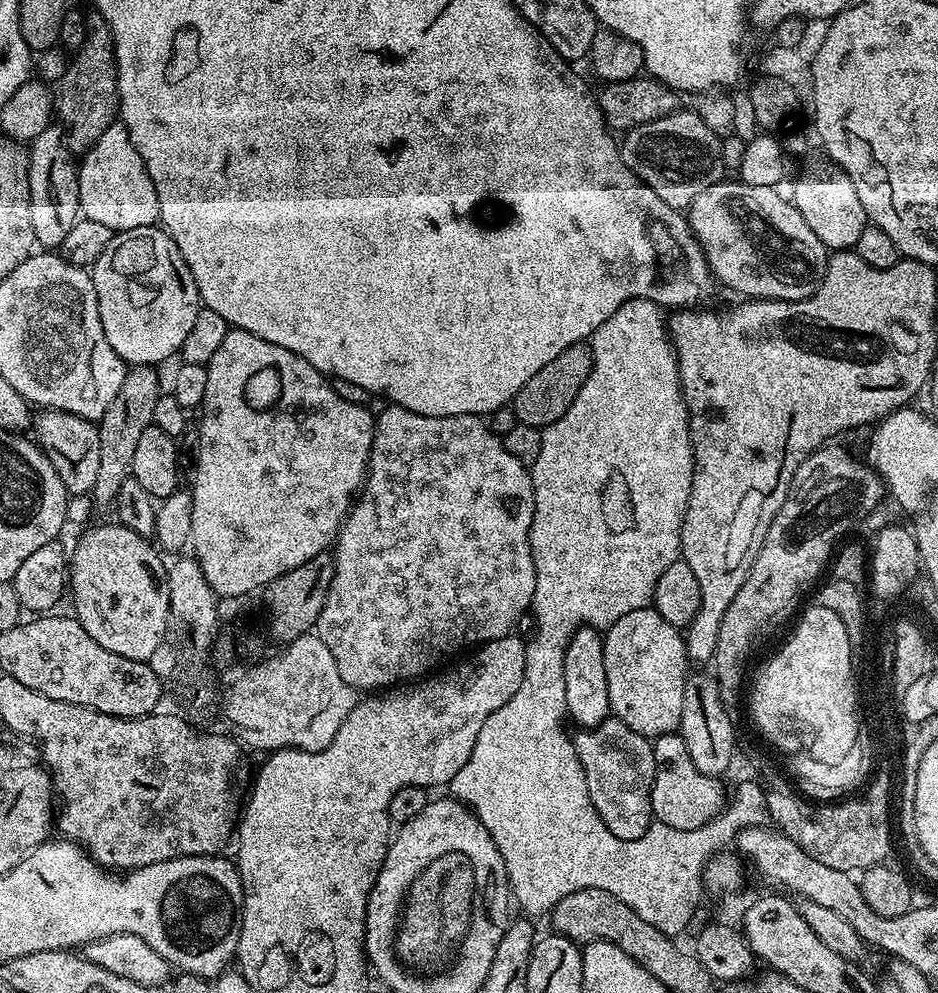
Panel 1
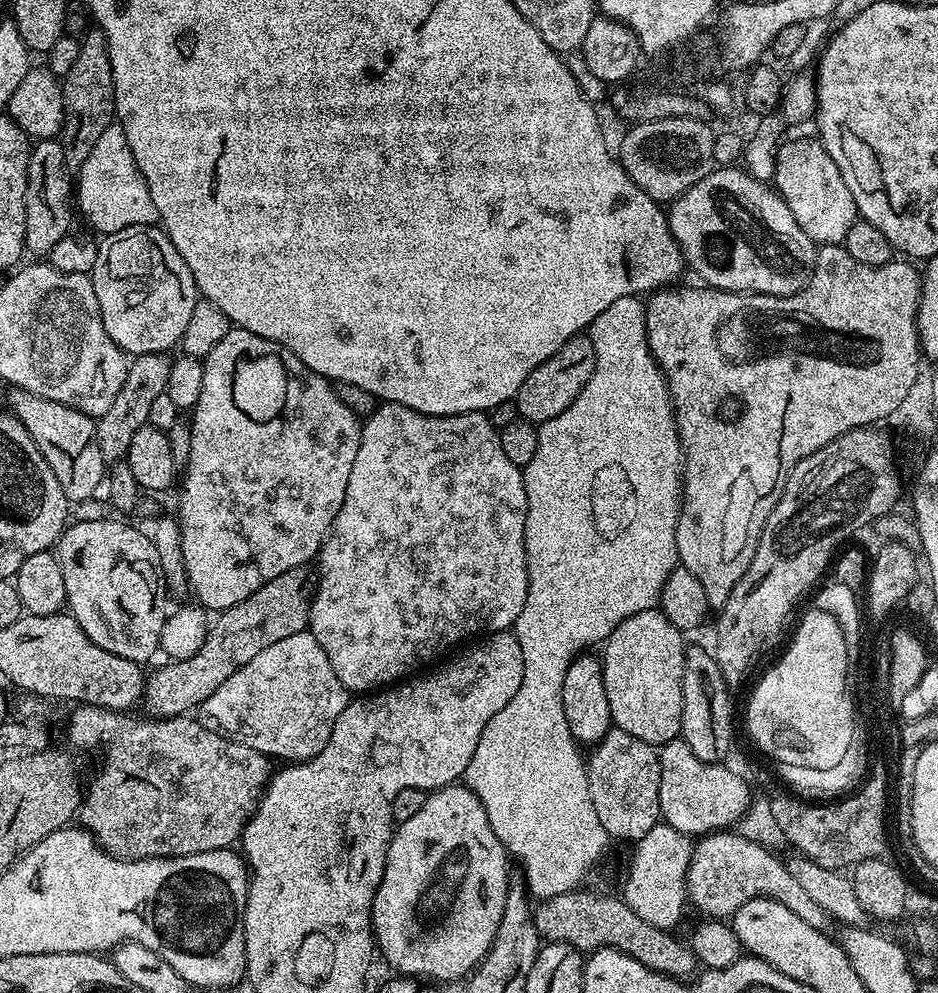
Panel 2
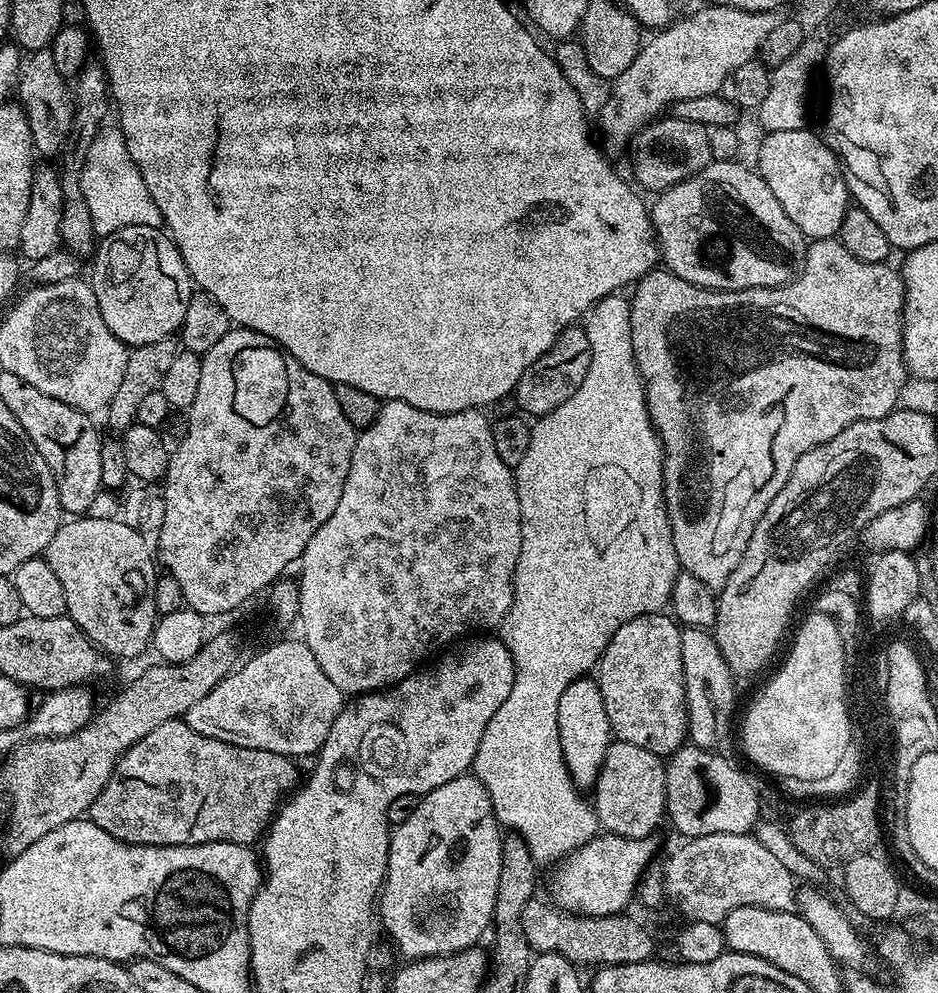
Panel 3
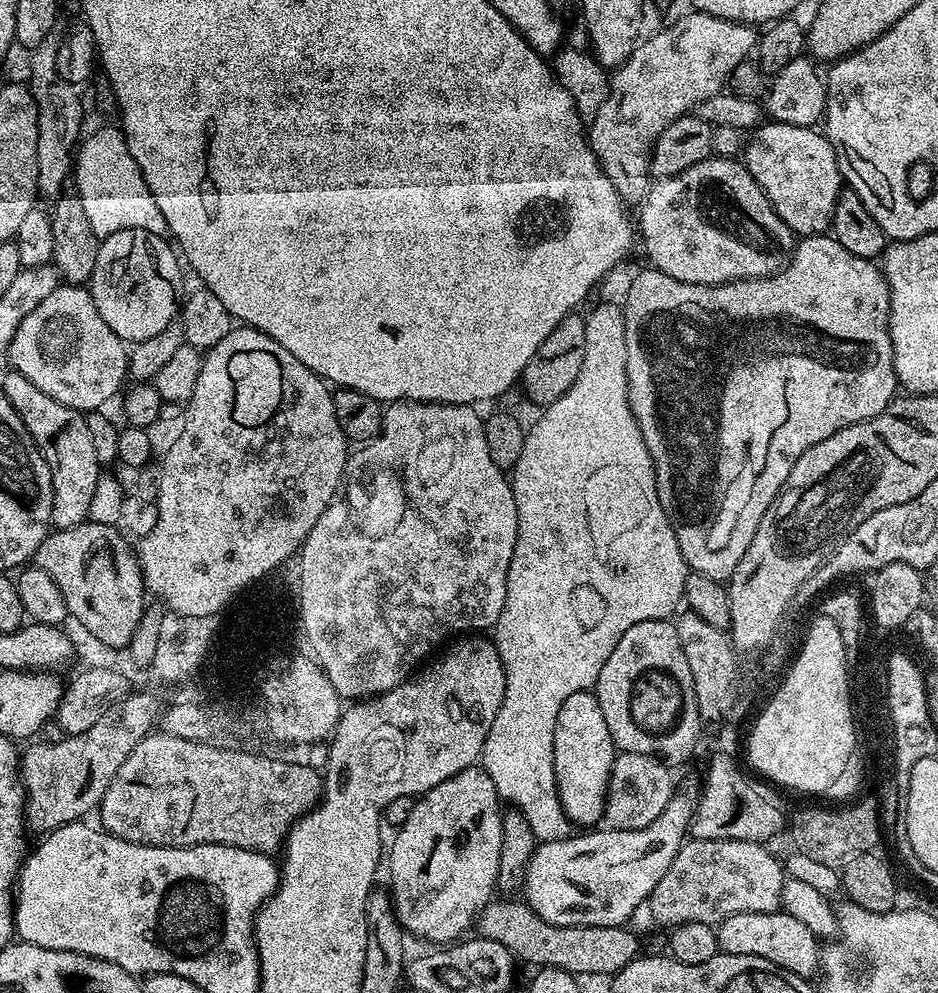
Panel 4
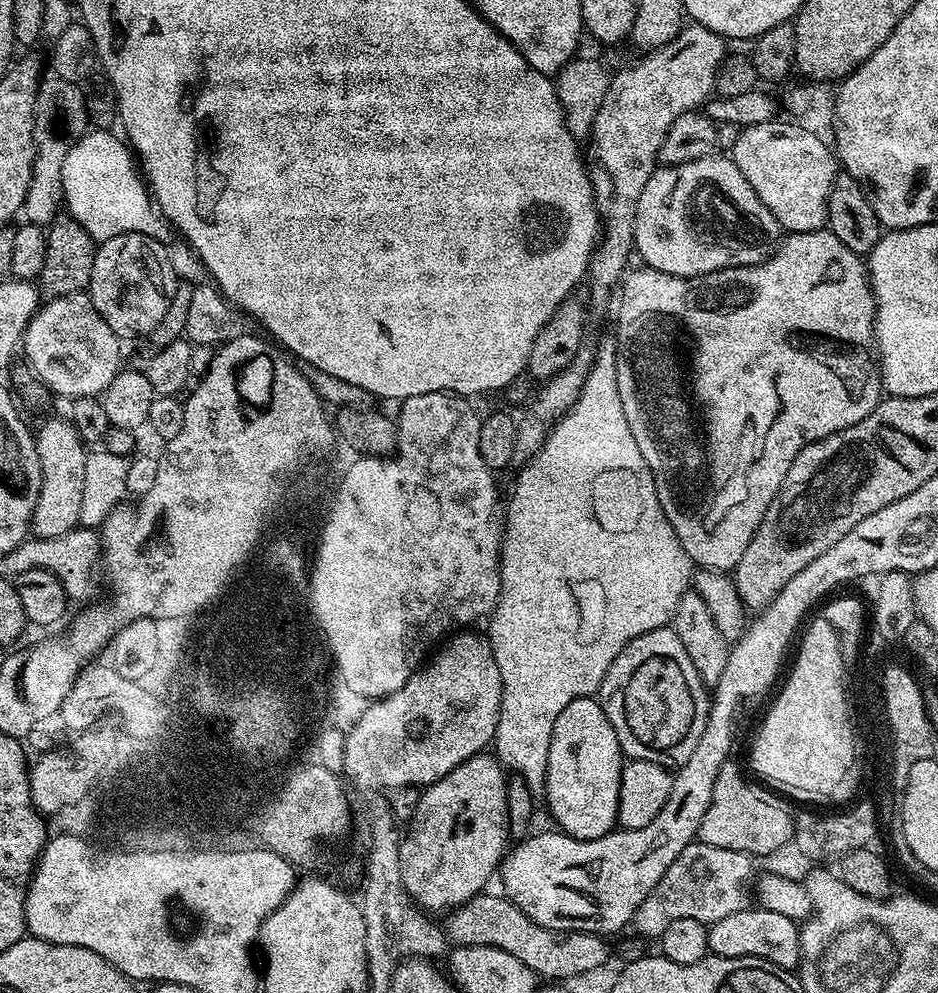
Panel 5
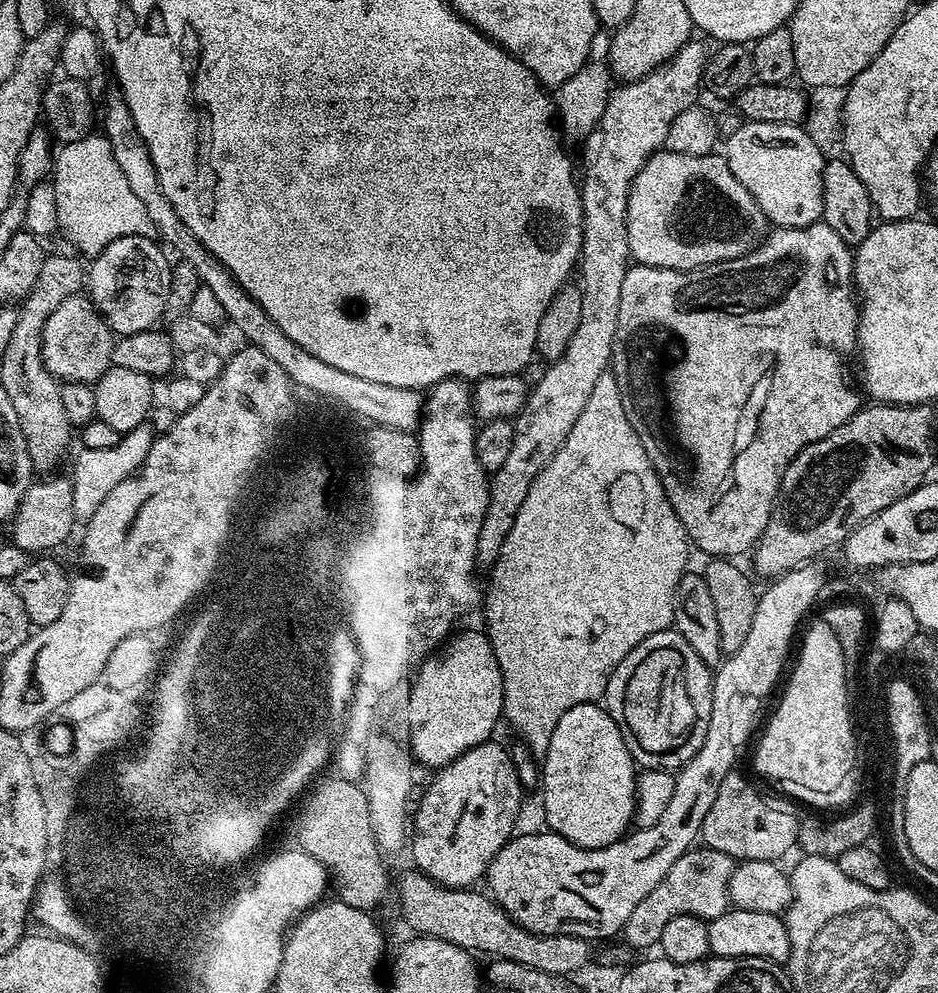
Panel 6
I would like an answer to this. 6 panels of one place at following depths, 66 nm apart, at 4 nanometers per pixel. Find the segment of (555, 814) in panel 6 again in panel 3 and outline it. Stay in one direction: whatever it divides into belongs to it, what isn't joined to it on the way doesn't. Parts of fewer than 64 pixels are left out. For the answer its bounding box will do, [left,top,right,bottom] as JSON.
[558,678,614,789]

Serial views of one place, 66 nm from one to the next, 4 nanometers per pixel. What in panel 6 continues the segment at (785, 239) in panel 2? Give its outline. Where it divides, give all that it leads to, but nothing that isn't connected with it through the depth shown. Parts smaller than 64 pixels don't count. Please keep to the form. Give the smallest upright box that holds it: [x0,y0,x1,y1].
[626,151,769,272]

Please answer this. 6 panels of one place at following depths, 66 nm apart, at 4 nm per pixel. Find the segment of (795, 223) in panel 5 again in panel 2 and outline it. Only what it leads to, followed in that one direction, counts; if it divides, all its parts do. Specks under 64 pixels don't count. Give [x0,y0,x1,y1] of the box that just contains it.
[774,139,858,246]

